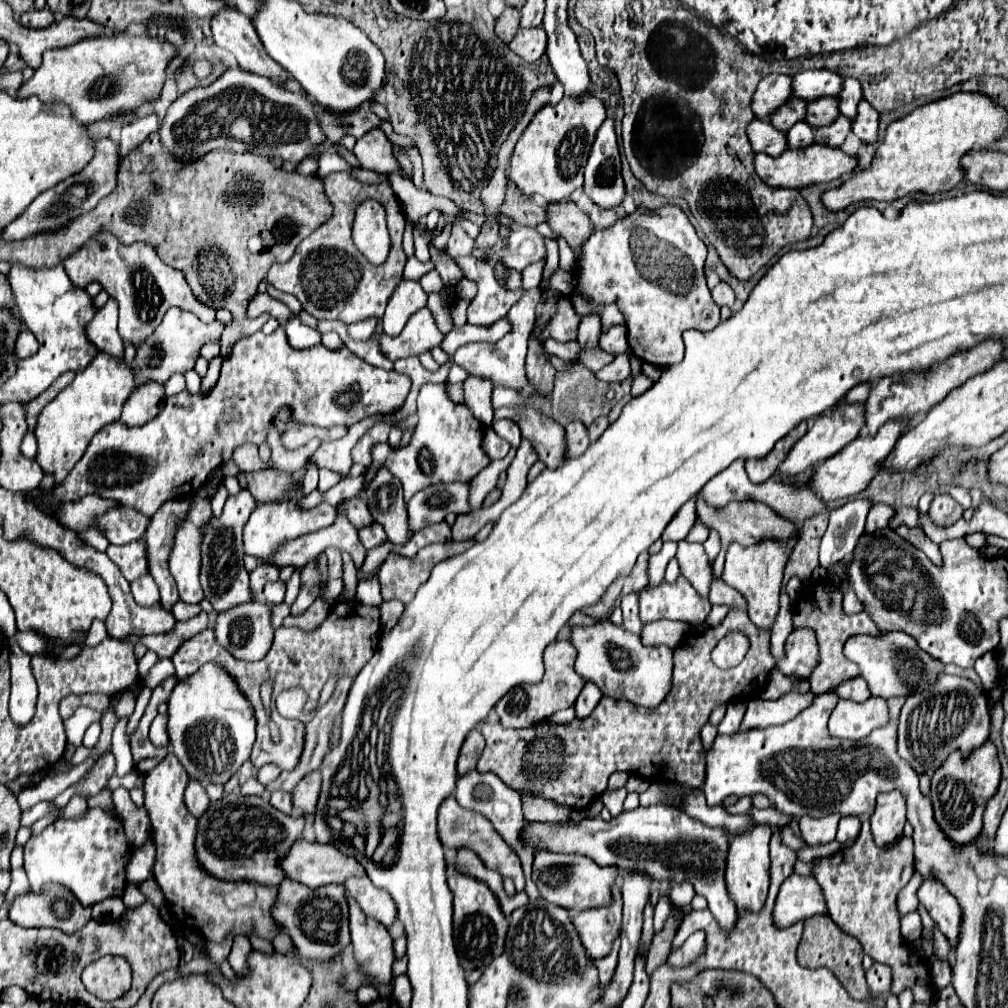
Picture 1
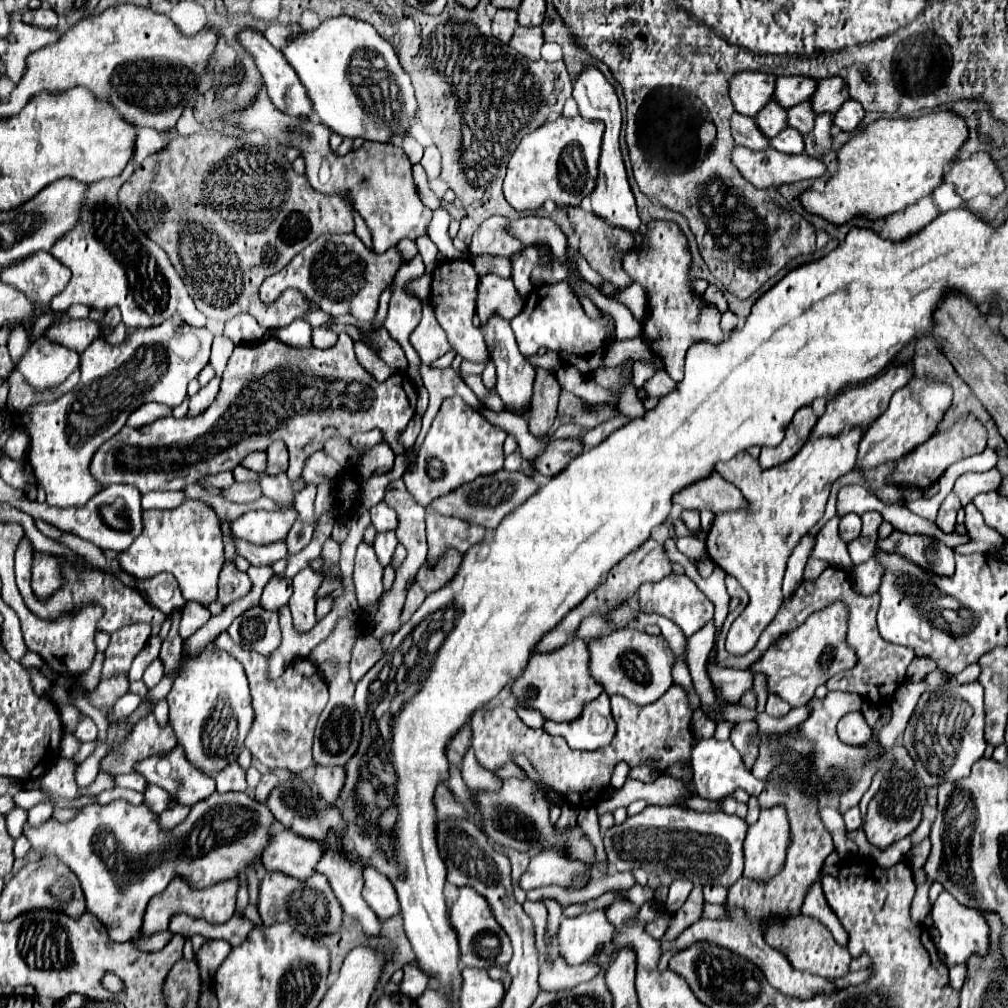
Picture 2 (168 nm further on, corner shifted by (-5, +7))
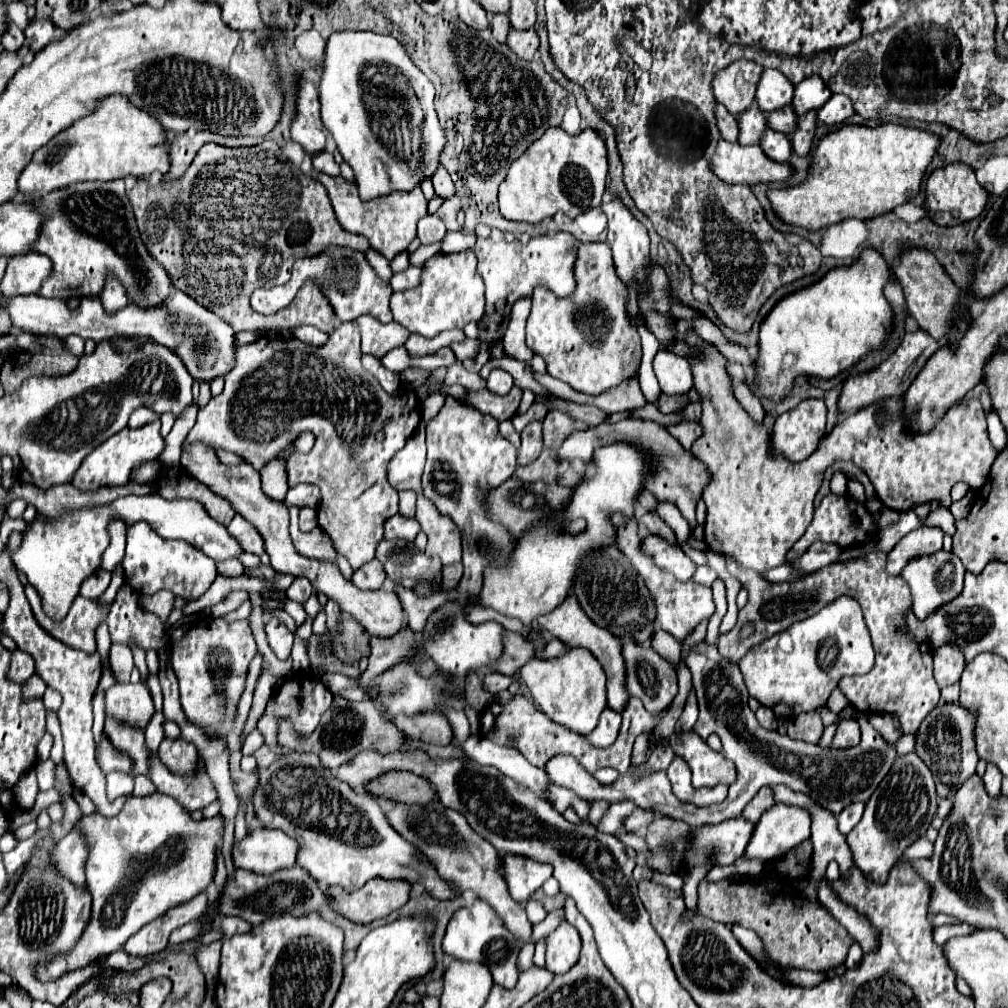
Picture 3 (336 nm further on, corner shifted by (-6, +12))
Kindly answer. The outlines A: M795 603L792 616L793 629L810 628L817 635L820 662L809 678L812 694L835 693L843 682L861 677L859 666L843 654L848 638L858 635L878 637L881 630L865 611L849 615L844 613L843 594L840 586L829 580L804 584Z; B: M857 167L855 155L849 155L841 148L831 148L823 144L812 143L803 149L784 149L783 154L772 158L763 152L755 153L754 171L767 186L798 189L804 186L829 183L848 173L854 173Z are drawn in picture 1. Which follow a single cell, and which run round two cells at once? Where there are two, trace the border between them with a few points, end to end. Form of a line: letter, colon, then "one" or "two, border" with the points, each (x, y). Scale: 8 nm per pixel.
A: one
B: one

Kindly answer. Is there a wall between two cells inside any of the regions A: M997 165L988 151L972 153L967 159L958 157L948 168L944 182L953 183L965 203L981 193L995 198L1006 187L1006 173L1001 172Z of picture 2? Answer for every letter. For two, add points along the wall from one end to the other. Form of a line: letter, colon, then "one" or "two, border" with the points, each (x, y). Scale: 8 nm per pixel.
A: one

